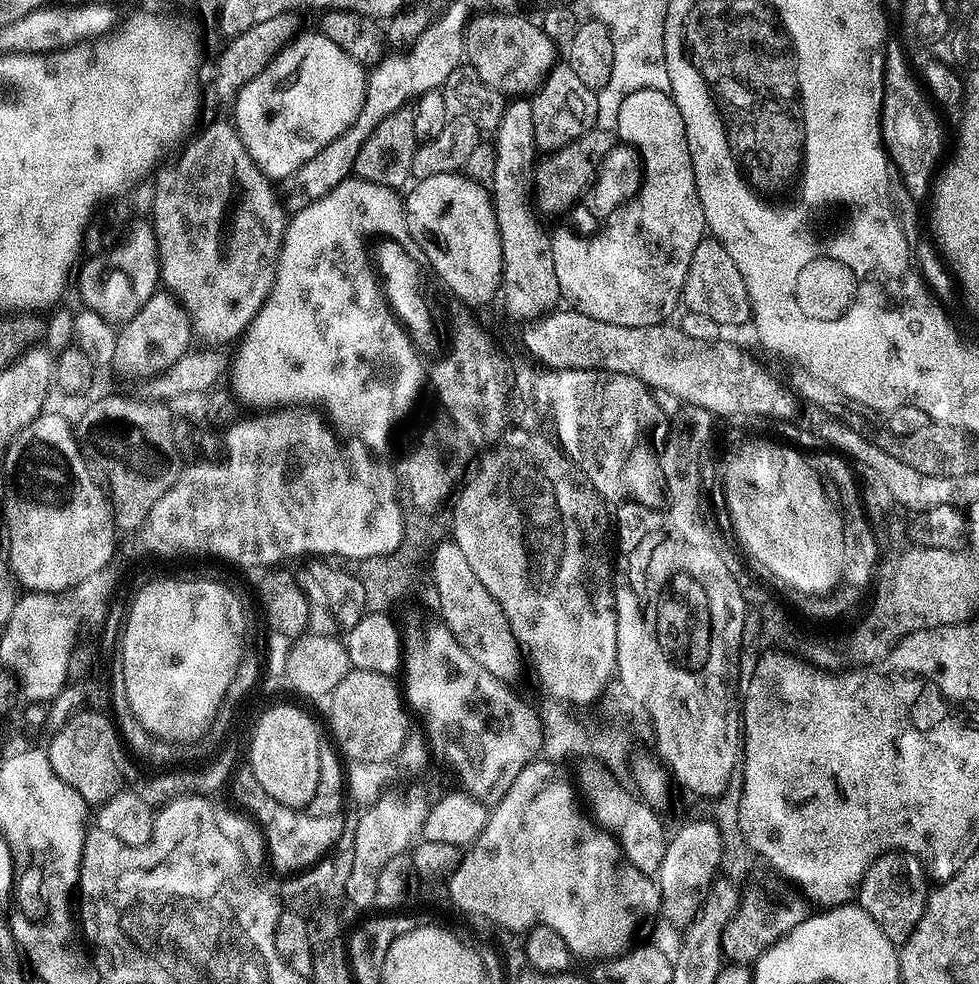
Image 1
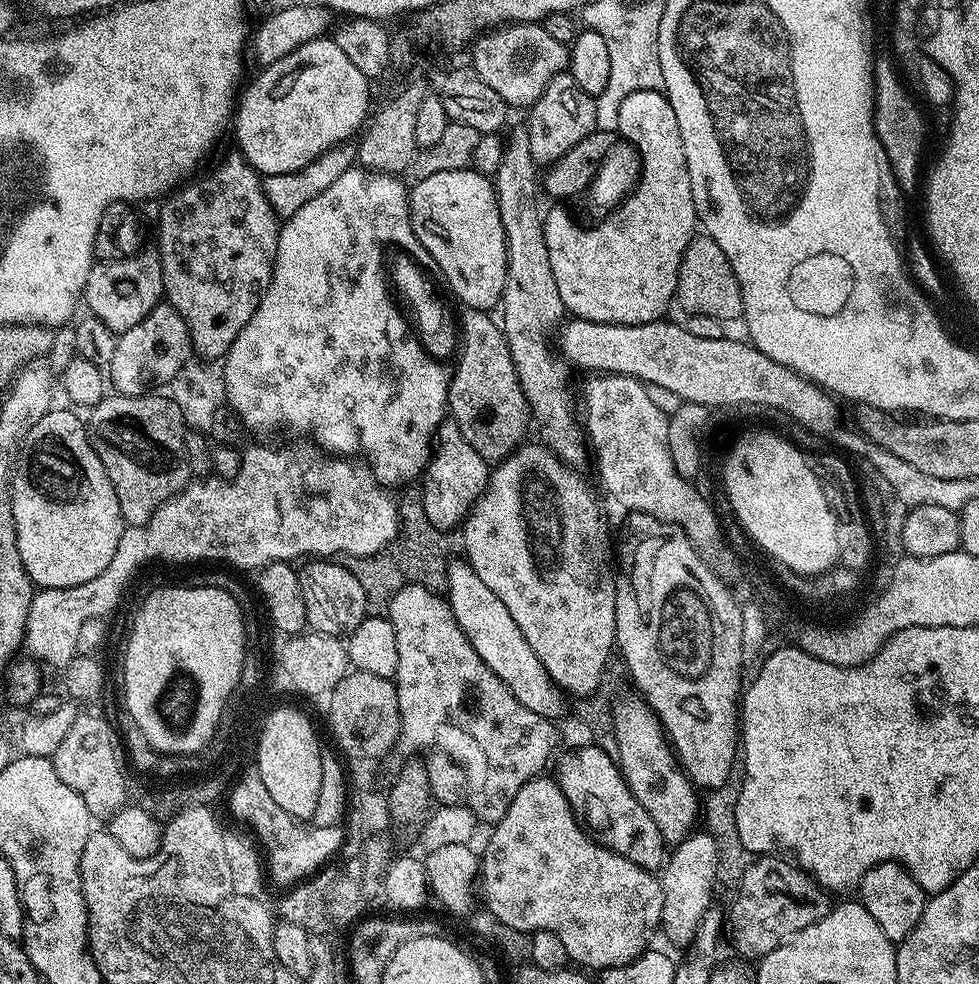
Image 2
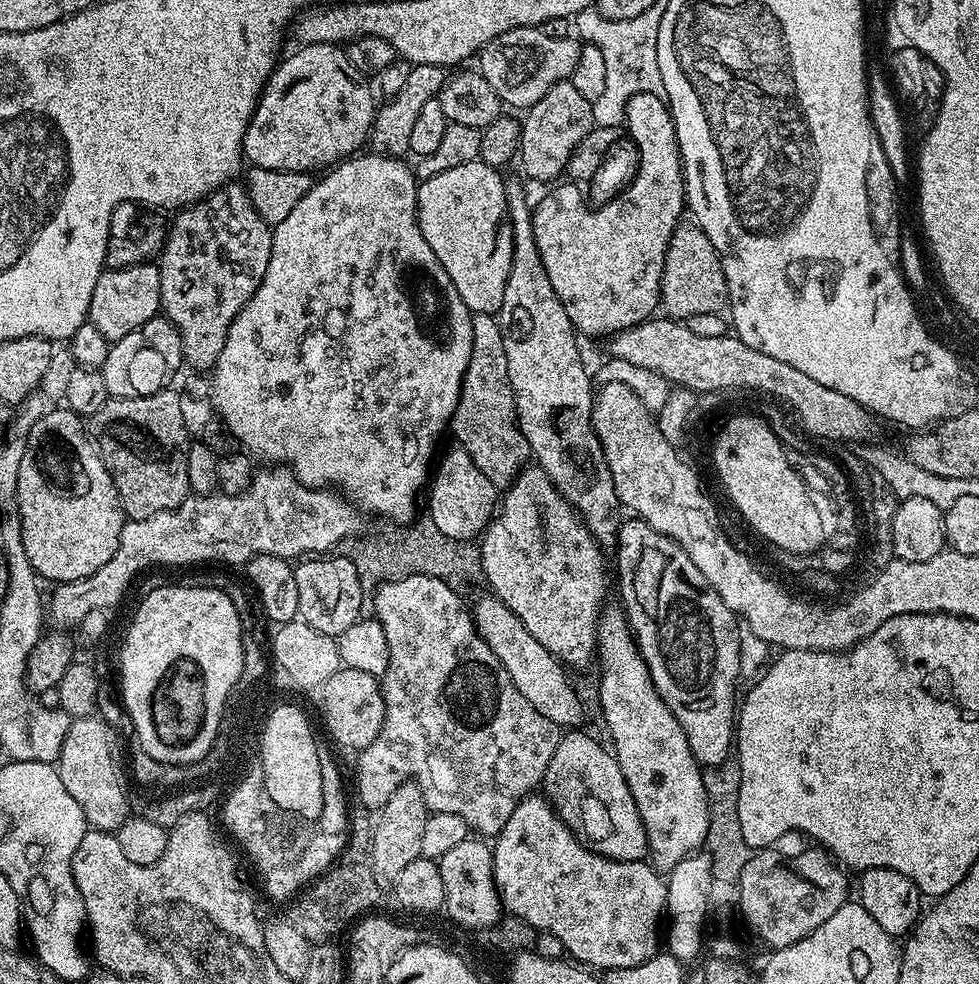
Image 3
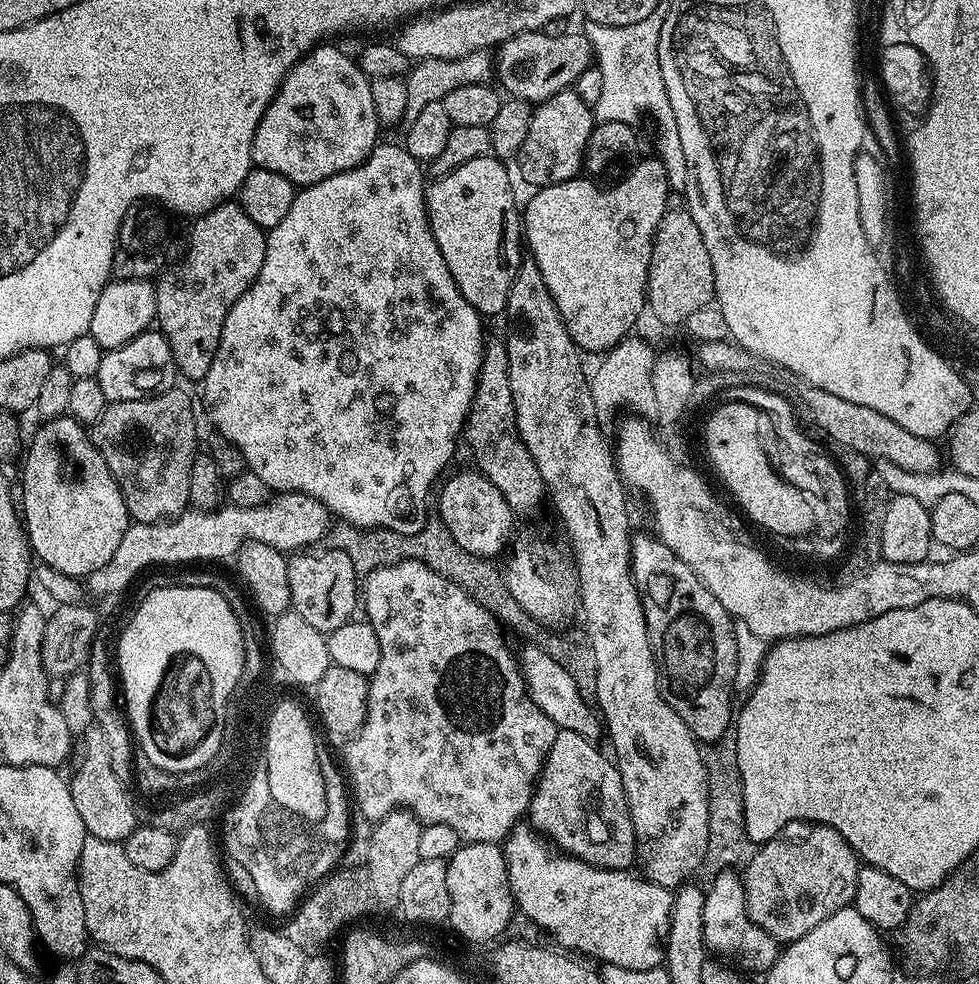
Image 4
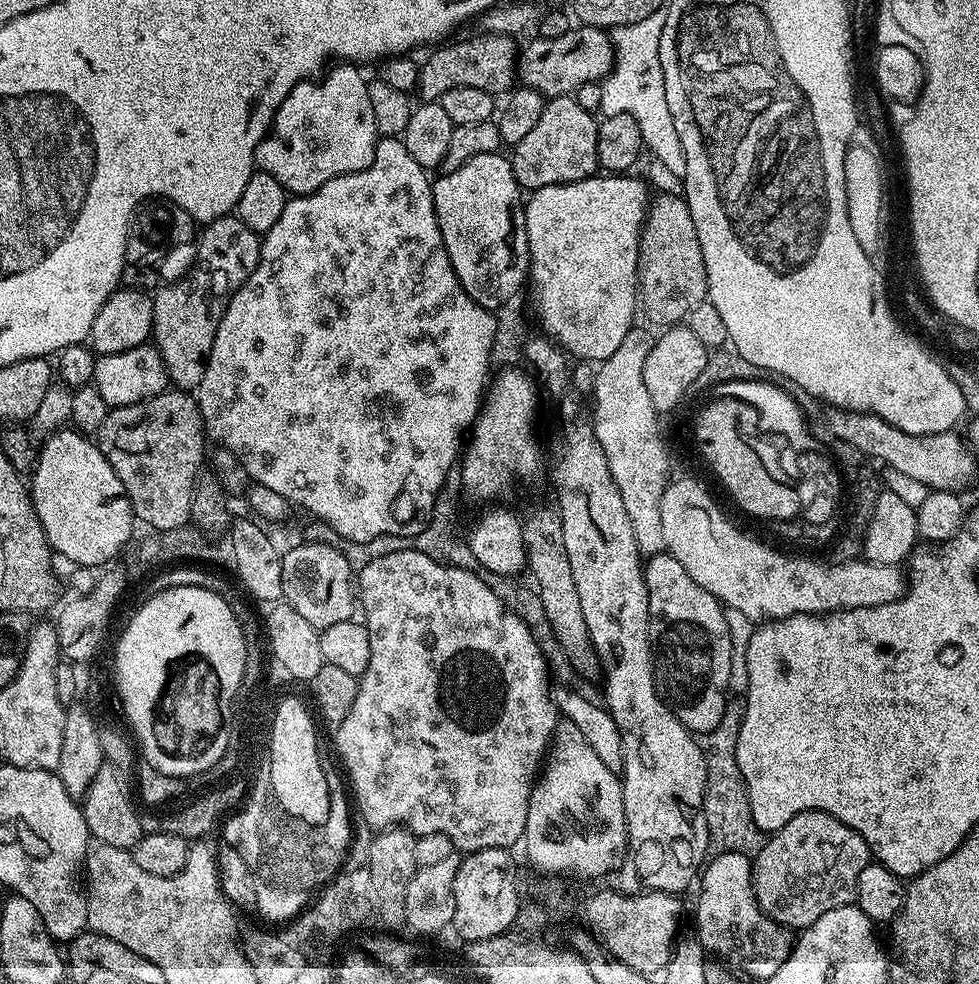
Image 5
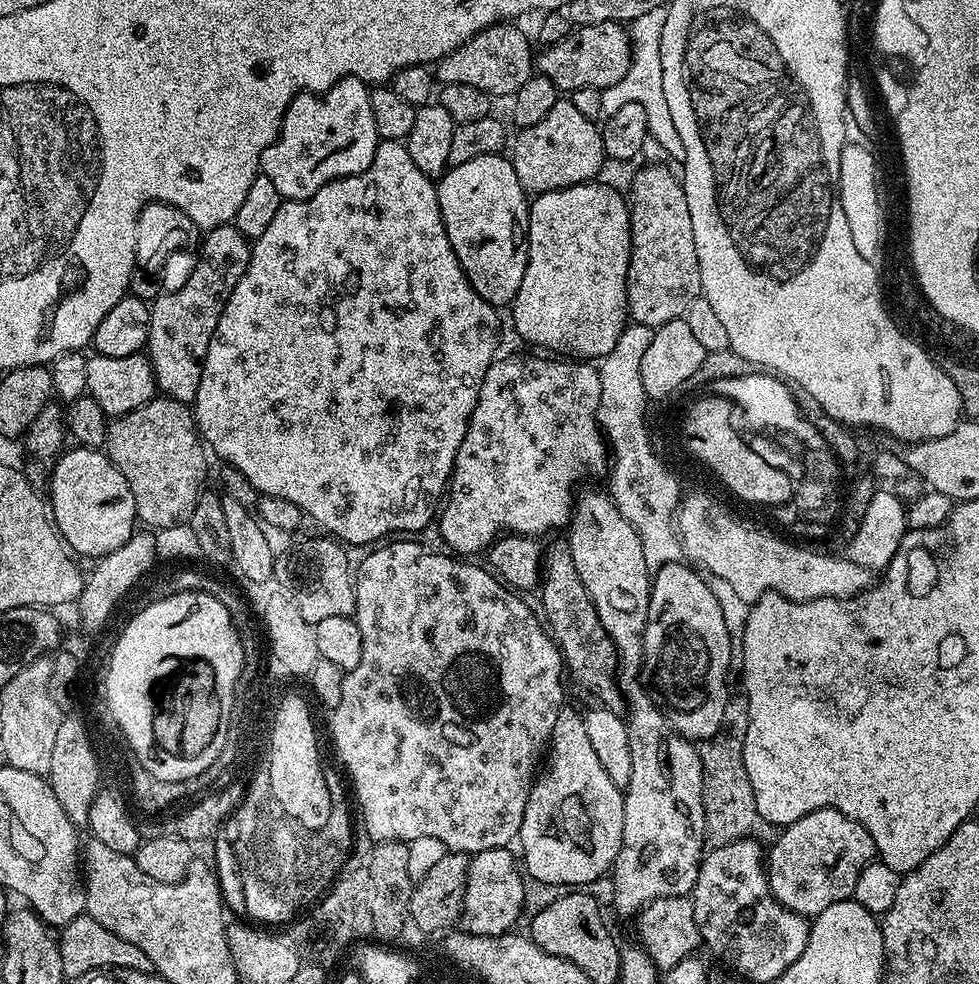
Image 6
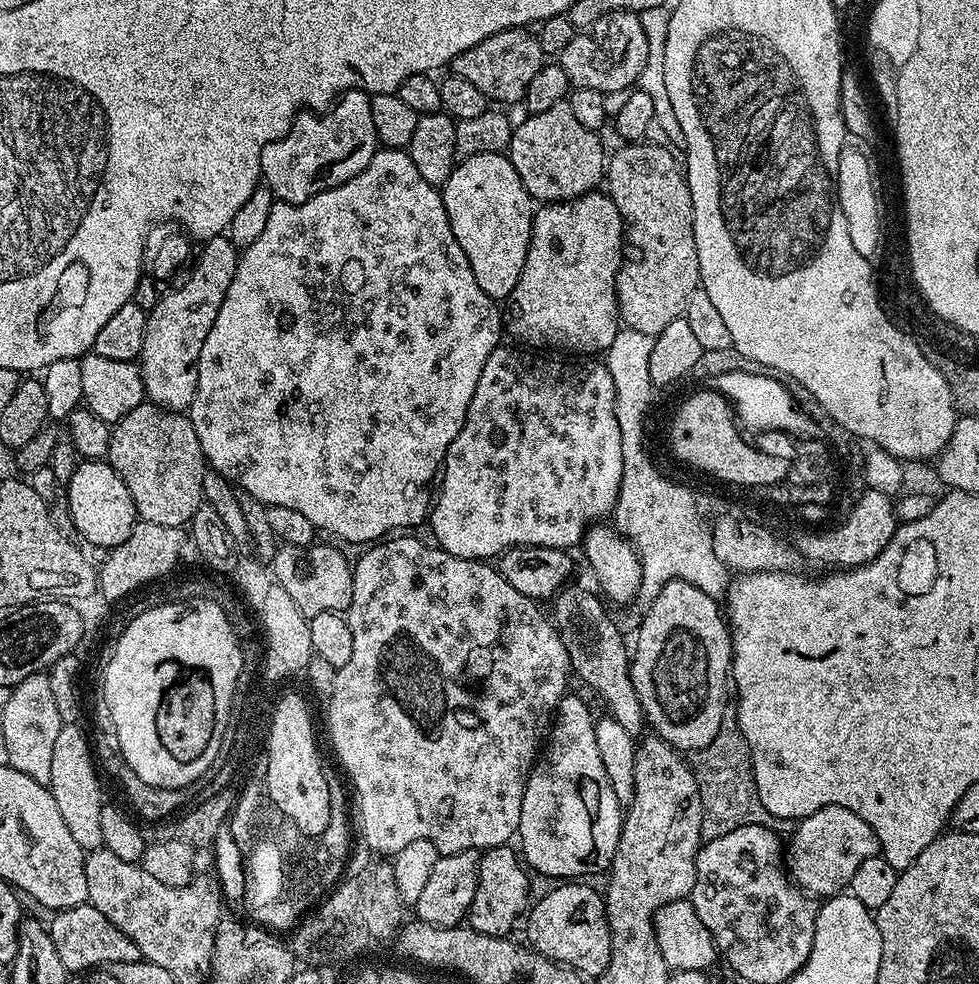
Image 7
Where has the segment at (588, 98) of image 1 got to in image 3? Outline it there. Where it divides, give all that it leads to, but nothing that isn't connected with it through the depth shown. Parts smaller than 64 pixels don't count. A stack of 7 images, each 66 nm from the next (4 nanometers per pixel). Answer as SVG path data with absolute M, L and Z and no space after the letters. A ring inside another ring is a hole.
M571 82L555 84L523 113L520 125L518 163L532 180L552 180L565 175L574 146L593 128L592 101L582 98Z

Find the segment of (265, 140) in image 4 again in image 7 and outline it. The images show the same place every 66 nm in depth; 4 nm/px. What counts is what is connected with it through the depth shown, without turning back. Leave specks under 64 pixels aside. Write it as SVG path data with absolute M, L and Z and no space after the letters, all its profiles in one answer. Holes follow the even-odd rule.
M353 90L345 92L327 110L299 112L285 136L271 140L262 150L260 175L273 197L286 204L301 204L314 194L345 184L363 170L378 151L371 105L369 93Z

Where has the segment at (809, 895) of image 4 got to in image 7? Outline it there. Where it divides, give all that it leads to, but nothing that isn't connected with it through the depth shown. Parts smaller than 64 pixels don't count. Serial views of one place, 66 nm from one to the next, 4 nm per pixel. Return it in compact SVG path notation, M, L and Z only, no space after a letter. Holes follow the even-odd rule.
M837 804L822 806L822 810L805 816L797 823L796 831L788 841L787 871L803 891L816 898L841 895L848 888L850 878L854 878L854 870L858 870L866 858L880 852L880 843L870 822L862 822L854 810Z

